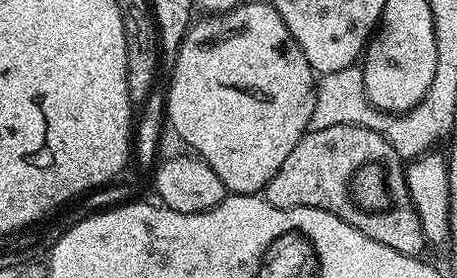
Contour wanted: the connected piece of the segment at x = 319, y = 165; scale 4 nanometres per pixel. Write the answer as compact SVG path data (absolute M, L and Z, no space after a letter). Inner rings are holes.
M336 124L336 128L307 130L288 160L280 164L280 172L268 180L264 197L276 208L307 206L332 212L364 236L404 256L419 257L428 246L420 216L410 199L403 159L372 128ZM358 174L370 174L370 182L361 182Z

